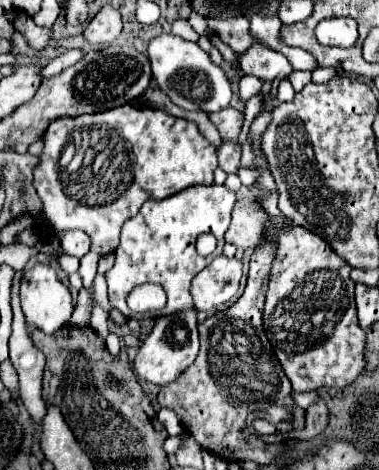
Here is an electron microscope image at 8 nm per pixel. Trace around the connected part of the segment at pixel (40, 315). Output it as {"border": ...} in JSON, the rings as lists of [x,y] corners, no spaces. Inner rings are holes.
{"border":[[[39,264],[33,270],[29,270],[23,276],[21,282],[21,308],[25,314],[25,322],[29,328],[37,328],[45,334],[55,334],[61,326],[69,324],[71,318],[71,310],[73,310],[73,302],[71,302],[71,292],[69,288],[59,280],[57,272],[47,266],[47,264]]]}

